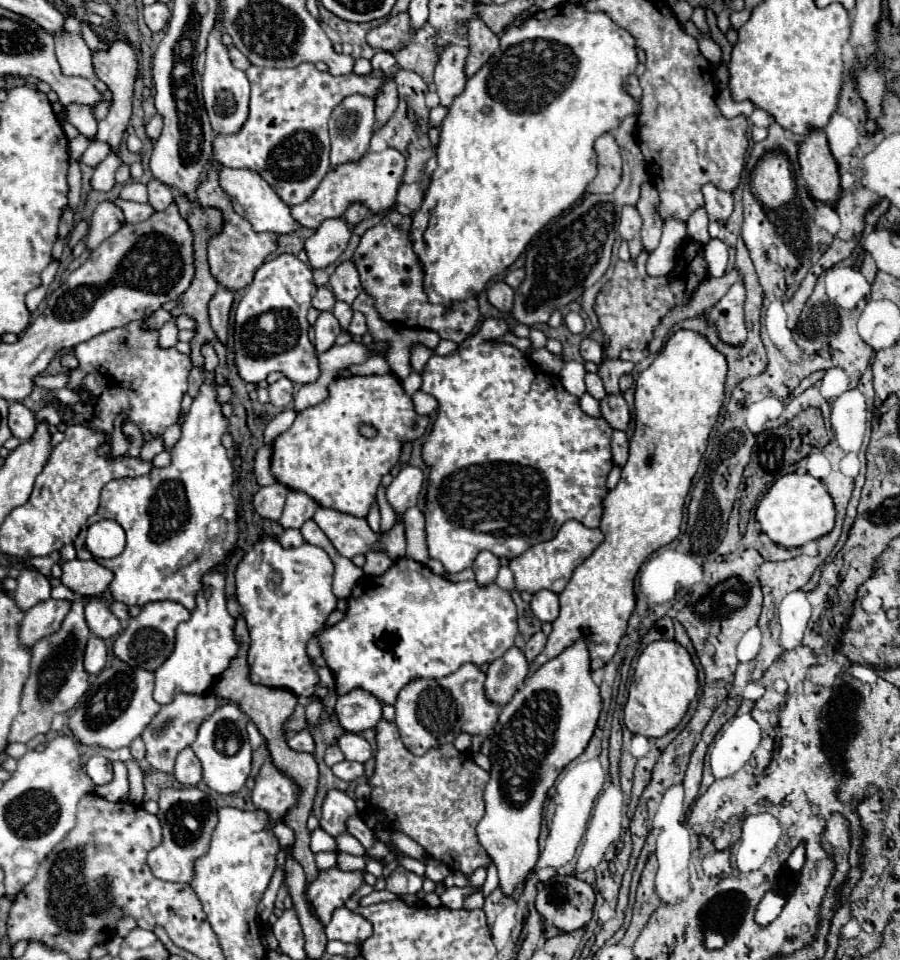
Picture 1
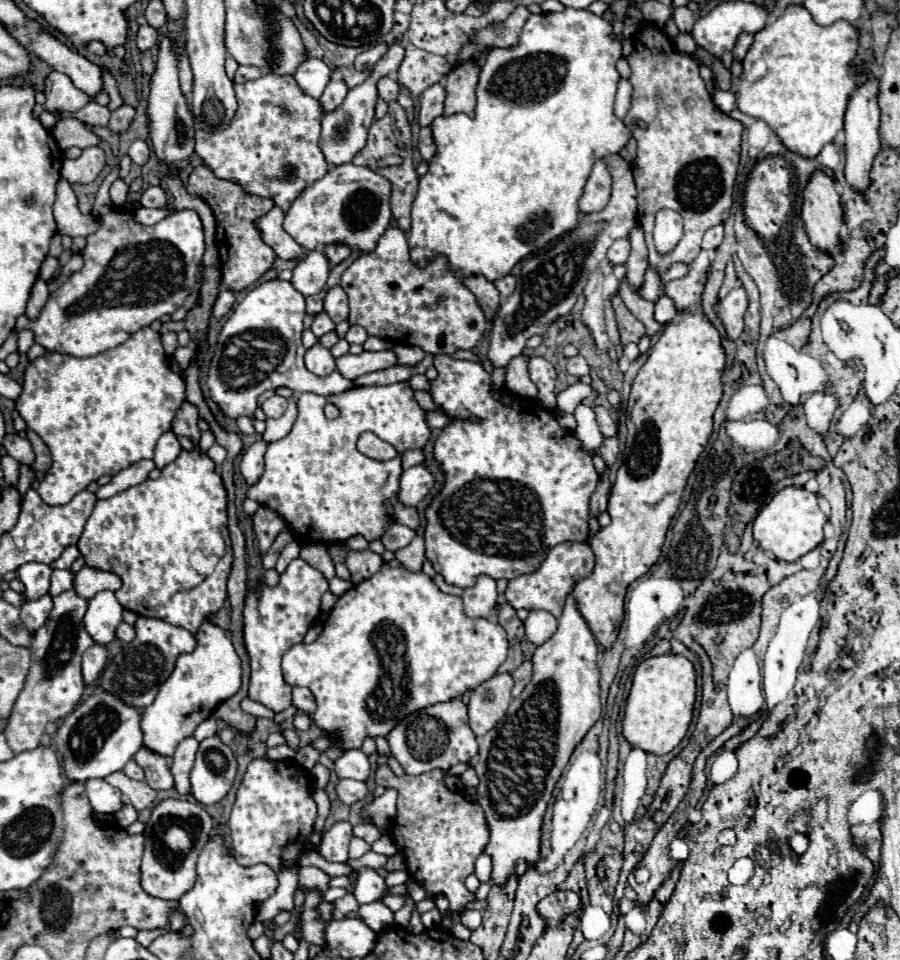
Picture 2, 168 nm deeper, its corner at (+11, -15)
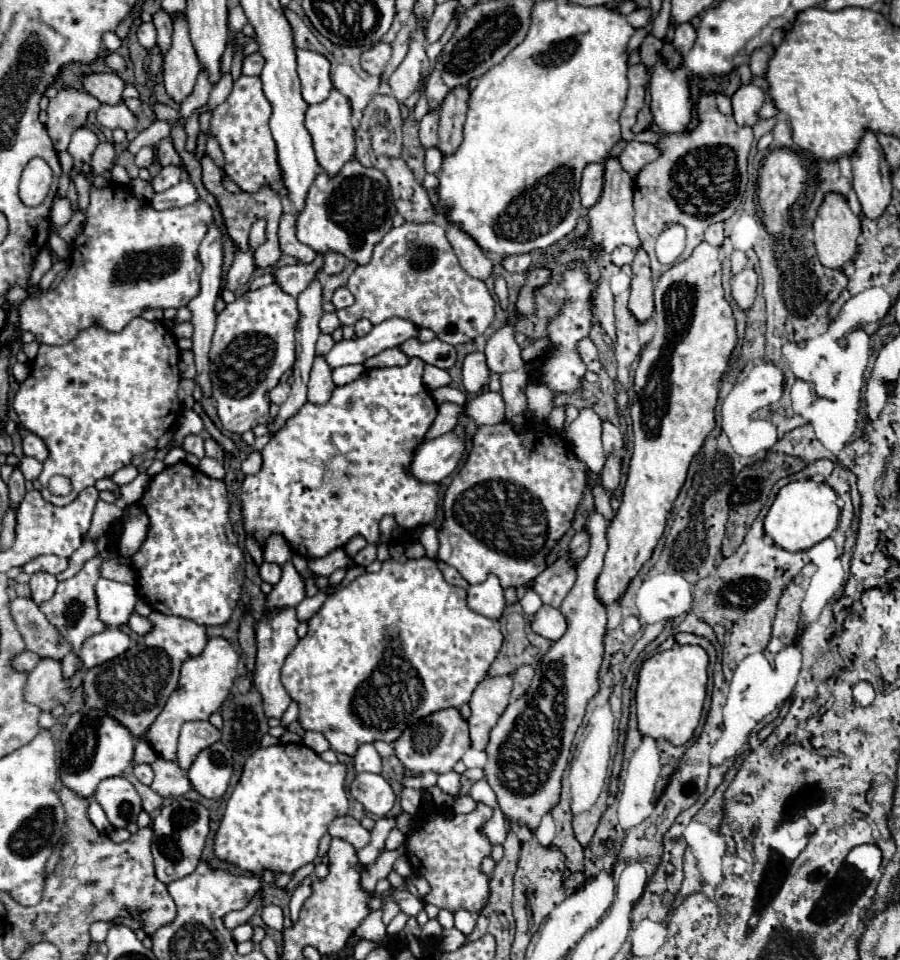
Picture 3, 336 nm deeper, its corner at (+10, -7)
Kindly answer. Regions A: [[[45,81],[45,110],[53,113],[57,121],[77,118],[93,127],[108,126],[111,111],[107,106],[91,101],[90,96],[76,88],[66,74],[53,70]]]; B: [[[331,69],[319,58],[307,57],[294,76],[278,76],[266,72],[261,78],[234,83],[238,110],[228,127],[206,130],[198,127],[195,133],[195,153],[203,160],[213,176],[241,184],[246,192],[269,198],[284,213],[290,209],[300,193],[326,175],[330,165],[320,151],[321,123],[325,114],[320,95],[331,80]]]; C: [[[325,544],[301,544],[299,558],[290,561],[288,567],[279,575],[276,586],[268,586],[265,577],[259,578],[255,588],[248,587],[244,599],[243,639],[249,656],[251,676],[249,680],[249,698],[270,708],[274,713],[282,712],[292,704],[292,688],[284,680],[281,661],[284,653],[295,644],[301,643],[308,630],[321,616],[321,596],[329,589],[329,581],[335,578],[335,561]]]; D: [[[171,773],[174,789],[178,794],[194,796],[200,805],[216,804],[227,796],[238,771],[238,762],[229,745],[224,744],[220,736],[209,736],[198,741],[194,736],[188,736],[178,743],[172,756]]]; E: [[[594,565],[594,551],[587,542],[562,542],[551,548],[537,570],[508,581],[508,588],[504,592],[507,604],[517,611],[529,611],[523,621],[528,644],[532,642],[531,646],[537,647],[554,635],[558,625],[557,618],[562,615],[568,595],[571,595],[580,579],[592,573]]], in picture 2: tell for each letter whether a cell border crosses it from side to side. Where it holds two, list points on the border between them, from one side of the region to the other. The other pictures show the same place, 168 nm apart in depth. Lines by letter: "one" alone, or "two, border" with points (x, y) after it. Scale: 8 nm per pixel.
A: two, border (91, 101), (73, 111), (57, 110), (53, 113)
B: two, border (294, 76), (295, 81), (309, 95), (318, 99)
C: two, border (299, 557), (315, 567), (329, 580)
D: two, border (199, 741), (188, 775), (191, 792)
E: two, border (529, 611), (537, 608), (545, 609), (556, 619)

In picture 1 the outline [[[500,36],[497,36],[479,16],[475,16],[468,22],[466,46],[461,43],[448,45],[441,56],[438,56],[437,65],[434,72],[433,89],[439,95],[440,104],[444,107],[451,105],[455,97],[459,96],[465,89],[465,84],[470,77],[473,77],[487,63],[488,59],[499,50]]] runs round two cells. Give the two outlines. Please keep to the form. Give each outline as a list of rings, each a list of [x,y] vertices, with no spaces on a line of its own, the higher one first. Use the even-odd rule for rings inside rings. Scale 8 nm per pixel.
[[[479,16],[468,22],[466,47],[469,54],[466,57],[465,78],[470,79],[481,70],[488,59],[499,50],[500,36],[497,36]]]
[[[461,43],[448,45],[441,56],[438,56],[434,72],[433,89],[439,95],[440,104],[444,107],[451,105],[455,97],[465,89],[468,79],[465,78],[466,57],[468,47]]]

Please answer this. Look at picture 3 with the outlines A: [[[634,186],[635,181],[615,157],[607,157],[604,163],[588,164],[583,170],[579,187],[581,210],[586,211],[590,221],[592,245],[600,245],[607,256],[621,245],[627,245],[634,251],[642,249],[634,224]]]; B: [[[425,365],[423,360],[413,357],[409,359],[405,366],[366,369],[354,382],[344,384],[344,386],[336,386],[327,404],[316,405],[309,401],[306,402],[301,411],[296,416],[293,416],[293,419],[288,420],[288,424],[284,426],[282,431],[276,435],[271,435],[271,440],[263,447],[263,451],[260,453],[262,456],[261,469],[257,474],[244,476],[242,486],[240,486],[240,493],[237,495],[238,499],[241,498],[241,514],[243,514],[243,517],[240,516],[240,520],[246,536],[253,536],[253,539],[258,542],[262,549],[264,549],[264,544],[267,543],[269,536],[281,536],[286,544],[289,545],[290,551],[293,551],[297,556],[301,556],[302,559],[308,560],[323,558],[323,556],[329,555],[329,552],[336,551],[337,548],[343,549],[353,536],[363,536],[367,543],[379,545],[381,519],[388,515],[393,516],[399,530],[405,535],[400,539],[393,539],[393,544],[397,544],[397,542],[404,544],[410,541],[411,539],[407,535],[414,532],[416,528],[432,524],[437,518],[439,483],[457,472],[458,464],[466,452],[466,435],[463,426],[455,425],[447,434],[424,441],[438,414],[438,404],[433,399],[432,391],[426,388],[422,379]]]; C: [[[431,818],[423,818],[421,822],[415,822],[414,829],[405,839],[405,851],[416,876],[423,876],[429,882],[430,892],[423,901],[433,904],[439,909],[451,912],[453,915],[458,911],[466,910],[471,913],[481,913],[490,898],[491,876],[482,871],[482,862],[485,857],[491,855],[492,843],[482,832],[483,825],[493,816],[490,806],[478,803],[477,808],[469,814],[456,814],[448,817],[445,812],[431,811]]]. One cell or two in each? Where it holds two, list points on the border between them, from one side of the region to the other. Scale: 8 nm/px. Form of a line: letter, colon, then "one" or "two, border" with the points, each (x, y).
A: two, border (604, 163), (601, 193), (595, 203), (586, 211)
B: two, border (424, 441), (414, 452), (409, 466), (410, 471), (422, 481), (438, 483)
C: one

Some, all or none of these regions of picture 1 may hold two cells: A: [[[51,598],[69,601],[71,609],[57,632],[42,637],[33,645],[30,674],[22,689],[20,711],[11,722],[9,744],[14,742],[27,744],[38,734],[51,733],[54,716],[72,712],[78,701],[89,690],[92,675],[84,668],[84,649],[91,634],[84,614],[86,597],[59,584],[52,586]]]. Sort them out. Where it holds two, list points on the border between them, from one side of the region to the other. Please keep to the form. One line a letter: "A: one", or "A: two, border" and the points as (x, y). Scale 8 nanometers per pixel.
A: one

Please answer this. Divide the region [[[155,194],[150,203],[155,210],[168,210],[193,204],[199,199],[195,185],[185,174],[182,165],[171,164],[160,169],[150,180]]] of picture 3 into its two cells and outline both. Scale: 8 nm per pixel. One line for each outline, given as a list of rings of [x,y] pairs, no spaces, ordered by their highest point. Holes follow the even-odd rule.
[[[171,164],[164,166],[155,177],[152,177],[150,184],[152,184],[156,193],[164,192],[178,184],[184,174],[185,171],[182,165]]]
[[[184,174],[178,184],[164,192],[155,193],[150,203],[155,210],[168,210],[193,204],[199,199],[195,185],[191,183],[188,175]]]

